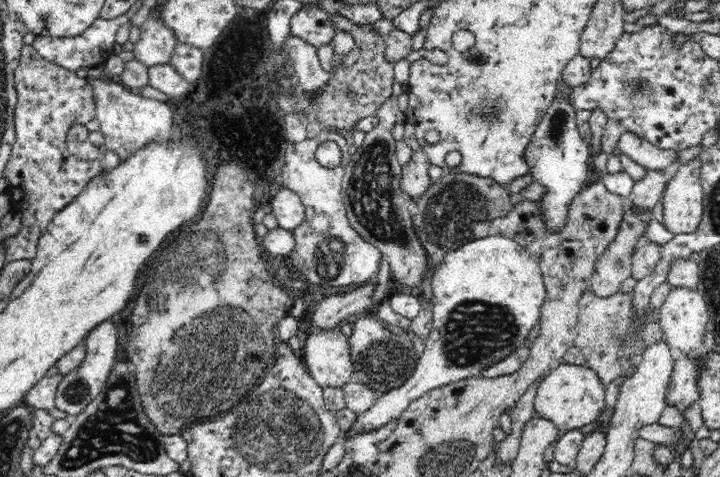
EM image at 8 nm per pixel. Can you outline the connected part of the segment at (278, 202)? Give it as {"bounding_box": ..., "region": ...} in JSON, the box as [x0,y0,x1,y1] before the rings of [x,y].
{"bounding_box":[270,187,306,231],"region":[[[281,187],[270,205],[271,213],[276,217],[280,228],[292,231],[294,228],[298,228],[306,218],[304,204],[300,197],[288,188]]]}

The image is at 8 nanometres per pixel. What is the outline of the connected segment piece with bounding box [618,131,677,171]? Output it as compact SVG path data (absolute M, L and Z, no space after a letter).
M627 131L621 134L618 148L648 171L662 170L677 159L677 151L658 148L648 140Z

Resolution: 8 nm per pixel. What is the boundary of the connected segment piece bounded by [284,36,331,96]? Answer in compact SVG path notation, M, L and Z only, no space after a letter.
M288 36L284 42L284 51L290 57L296 76L295 88L300 88L300 92L307 92L309 96L318 94L318 90L330 80L331 71L324 70L320 65L317 49L297 36Z

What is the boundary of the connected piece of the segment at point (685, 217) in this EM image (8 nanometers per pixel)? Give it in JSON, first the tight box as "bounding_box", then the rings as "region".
{"bounding_box":[662,157,703,234],"region":[[[699,157],[682,163],[662,196],[663,225],[672,234],[696,232],[703,216],[703,188]]]}

